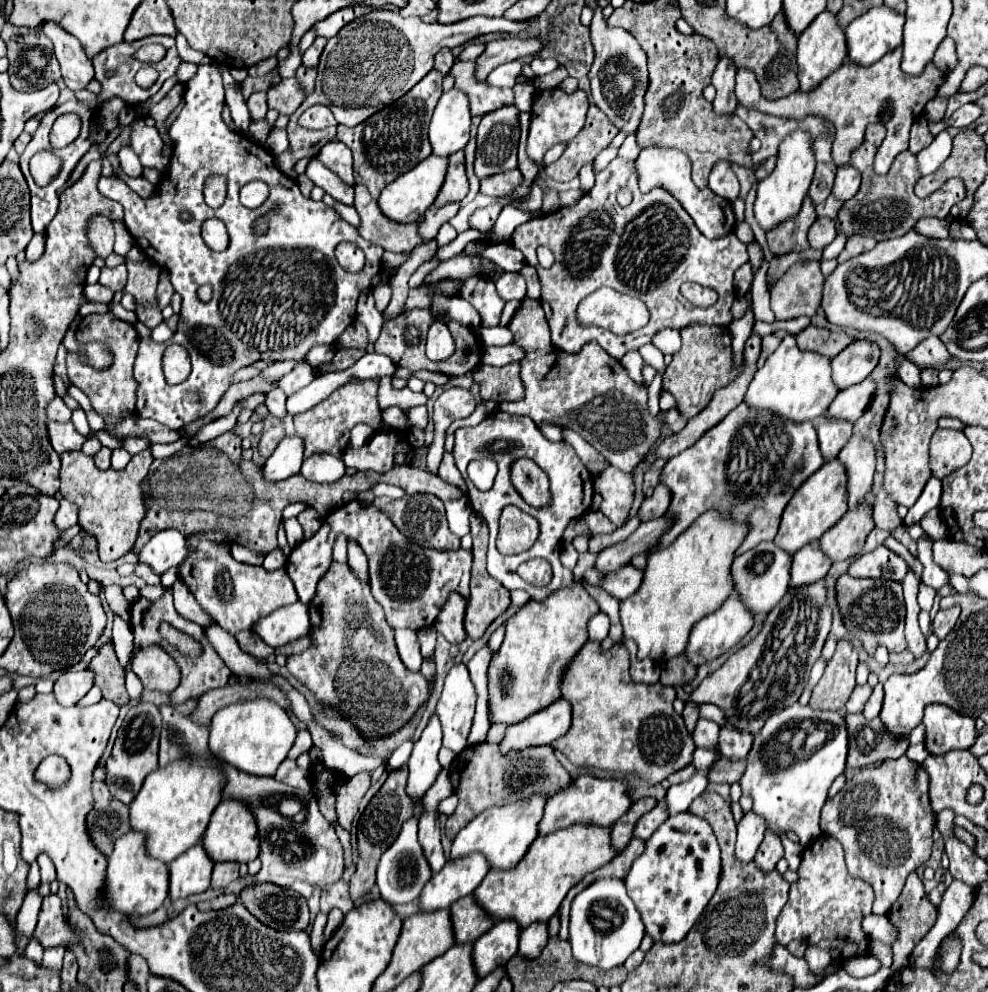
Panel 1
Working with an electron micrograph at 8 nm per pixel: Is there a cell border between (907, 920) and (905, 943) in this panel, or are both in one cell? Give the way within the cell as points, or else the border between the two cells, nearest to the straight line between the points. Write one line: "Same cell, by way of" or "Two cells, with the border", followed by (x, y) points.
Same cell, by way of (905, 932)

